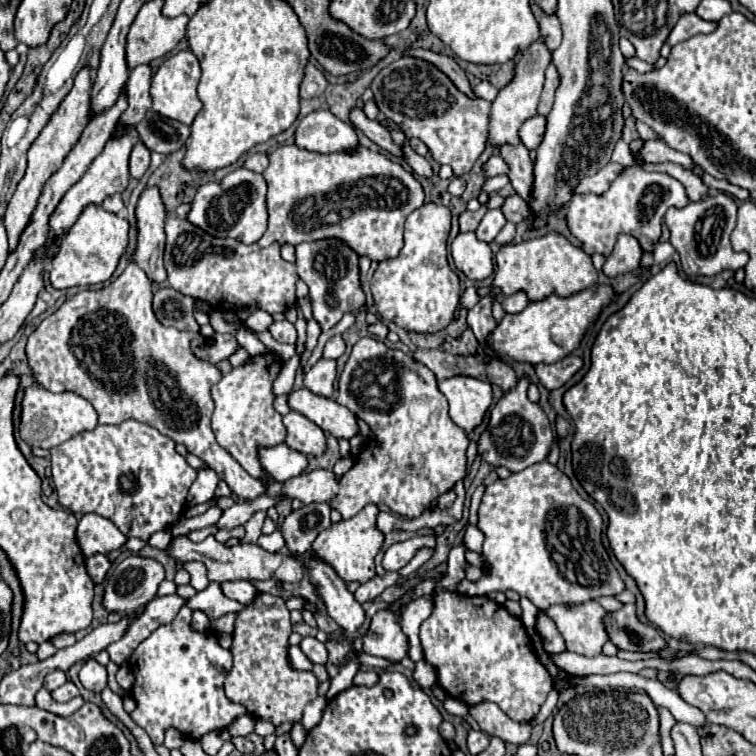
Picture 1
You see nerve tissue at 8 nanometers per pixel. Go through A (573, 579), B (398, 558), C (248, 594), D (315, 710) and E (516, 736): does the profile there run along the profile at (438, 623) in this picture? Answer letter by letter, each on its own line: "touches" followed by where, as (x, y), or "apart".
A: touches (472, 595)
B: apart
C: apart
D: apart
E: touches (500, 710)

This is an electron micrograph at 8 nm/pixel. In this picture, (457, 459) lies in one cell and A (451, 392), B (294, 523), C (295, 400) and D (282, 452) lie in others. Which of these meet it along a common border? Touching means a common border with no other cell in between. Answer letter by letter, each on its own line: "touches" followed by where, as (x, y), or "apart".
A: touches (448, 411)
B: touches (320, 502)
C: touches (346, 407)
D: touches (294, 476)

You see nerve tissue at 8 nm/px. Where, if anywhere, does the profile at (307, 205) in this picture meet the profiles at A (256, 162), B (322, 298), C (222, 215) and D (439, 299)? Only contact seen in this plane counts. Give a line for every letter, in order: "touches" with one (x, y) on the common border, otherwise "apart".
A: touches (268, 162)
B: touches (332, 237)
C: touches (266, 206)
D: touches (402, 235)

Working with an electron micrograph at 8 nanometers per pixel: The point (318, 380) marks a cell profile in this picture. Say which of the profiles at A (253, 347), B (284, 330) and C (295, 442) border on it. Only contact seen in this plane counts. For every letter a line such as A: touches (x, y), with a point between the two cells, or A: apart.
A: apart
B: apart
C: apart

